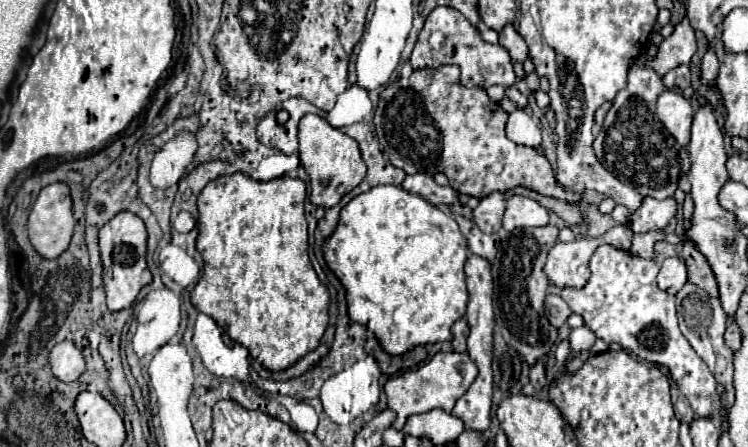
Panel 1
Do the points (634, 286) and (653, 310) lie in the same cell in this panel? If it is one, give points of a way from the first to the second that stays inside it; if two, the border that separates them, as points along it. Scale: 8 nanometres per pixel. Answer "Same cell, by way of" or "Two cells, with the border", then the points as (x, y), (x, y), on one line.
Same cell, by way of (624, 297), (629, 306)

